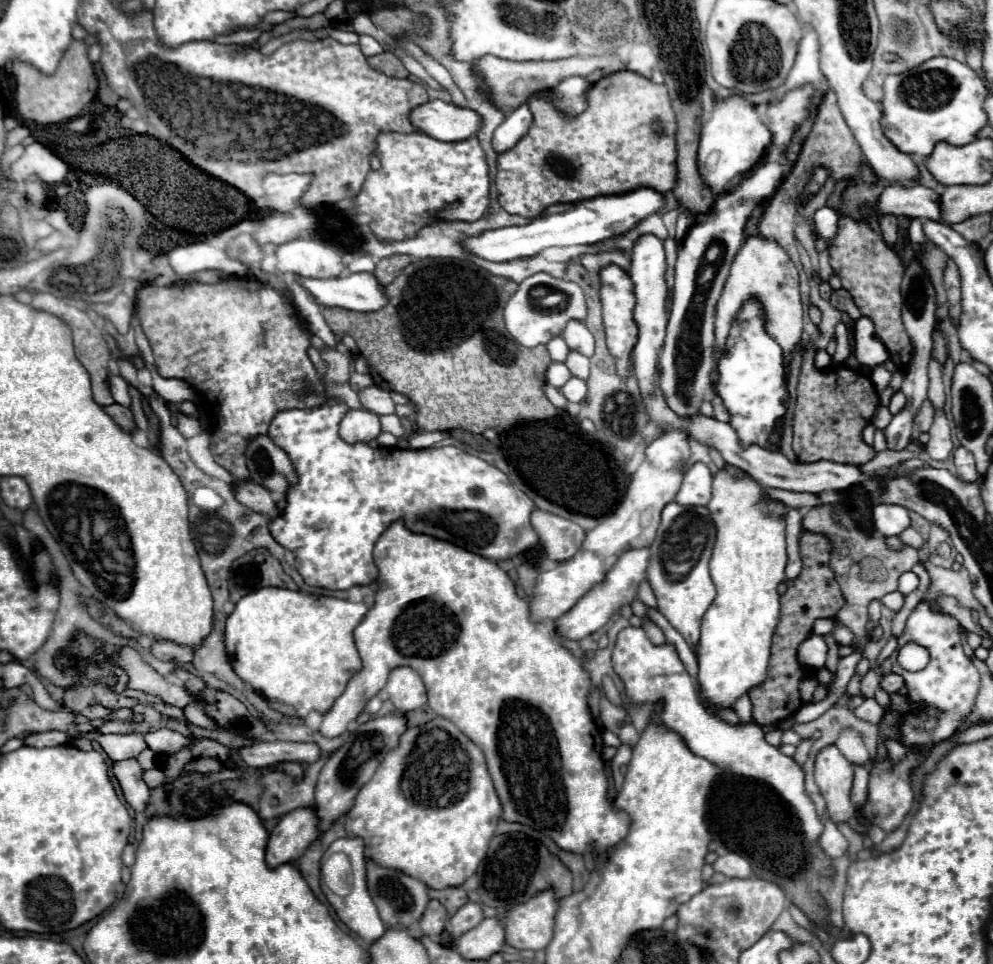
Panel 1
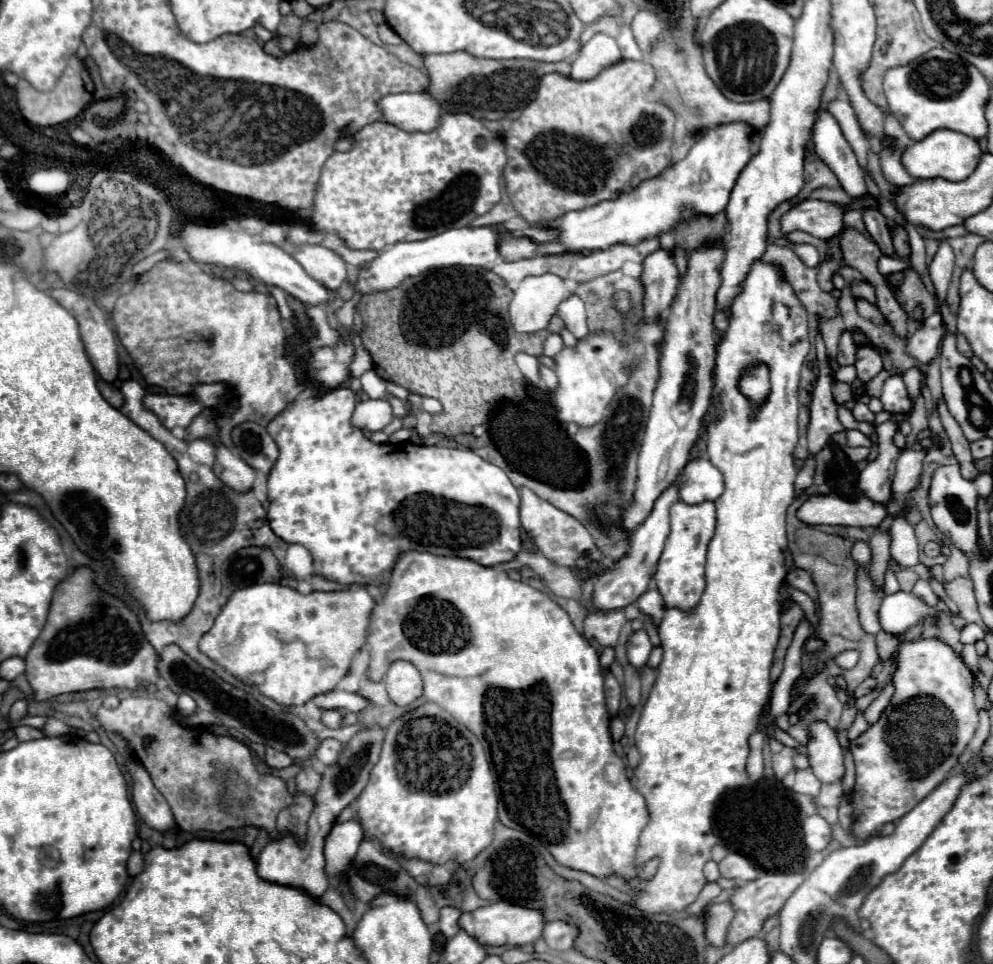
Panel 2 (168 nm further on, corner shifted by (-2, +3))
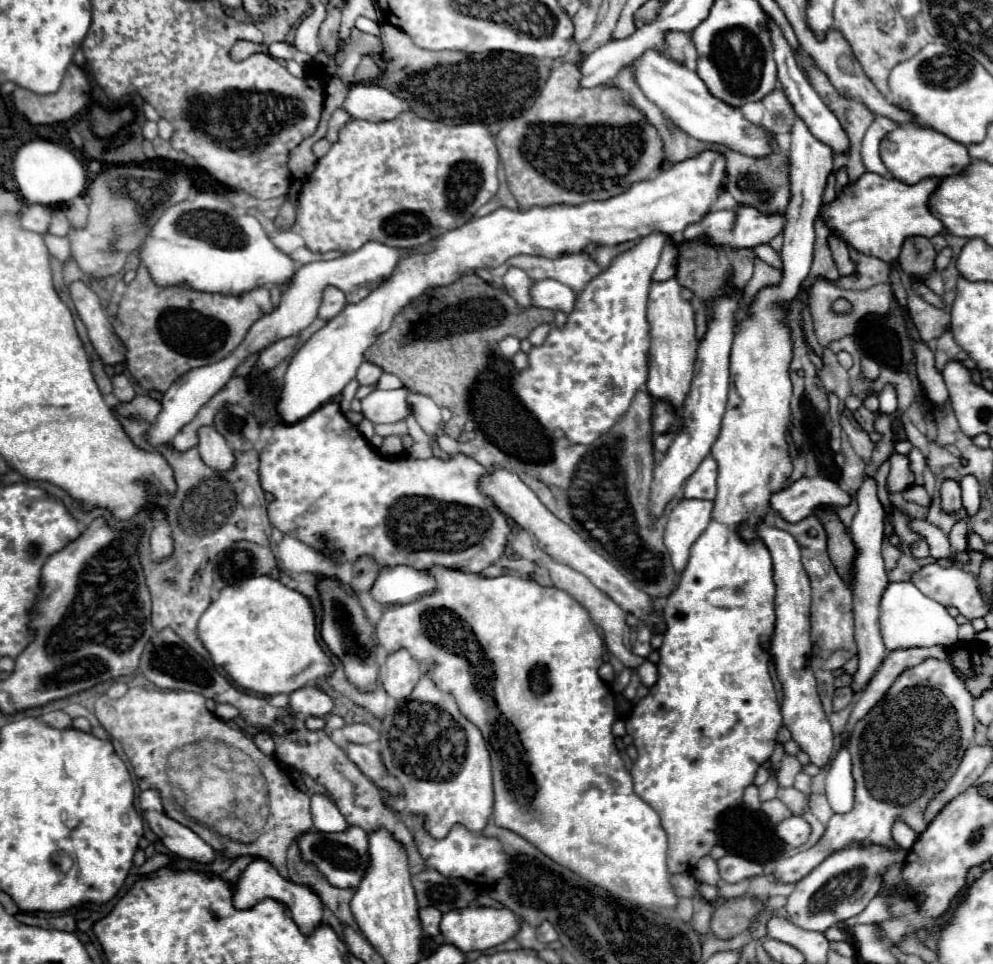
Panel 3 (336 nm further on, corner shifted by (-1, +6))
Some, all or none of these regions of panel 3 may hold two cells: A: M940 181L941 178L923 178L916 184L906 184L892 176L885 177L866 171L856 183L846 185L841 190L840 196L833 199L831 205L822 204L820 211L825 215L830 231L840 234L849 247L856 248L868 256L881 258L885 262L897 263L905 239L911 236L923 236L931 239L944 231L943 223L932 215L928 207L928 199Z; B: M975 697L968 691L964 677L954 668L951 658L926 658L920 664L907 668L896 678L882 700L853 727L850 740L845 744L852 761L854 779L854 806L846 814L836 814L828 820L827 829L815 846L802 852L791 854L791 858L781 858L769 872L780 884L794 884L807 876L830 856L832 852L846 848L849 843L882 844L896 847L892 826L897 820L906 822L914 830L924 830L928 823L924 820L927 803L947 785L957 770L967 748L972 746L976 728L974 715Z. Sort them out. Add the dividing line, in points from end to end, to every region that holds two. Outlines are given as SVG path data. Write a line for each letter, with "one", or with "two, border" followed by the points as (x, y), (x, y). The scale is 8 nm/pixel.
A: one
B: one

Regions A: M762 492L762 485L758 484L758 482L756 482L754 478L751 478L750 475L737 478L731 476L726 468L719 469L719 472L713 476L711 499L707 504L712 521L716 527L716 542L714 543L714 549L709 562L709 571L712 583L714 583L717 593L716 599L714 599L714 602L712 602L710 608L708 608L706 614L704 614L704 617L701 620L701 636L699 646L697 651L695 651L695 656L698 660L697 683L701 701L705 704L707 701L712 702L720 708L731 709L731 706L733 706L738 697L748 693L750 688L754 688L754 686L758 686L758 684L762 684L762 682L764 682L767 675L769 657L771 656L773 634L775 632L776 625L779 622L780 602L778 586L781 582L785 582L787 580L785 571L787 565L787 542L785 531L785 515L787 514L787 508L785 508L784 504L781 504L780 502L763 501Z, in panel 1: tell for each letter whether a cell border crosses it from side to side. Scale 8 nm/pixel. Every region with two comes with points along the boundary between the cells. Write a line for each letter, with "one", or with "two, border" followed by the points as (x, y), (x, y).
A: one

